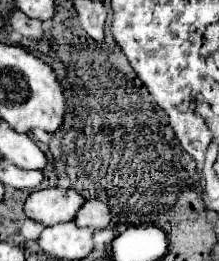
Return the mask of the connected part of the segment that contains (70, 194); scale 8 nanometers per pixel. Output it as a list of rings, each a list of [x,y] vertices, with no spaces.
[[[48,188],[36,190],[26,200],[26,214],[46,226],[58,222],[70,222],[76,218],[78,210],[86,200],[74,188]]]

